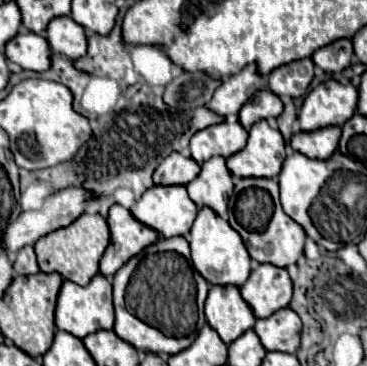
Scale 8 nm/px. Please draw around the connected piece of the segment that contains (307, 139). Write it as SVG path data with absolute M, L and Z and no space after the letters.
M335 125L321 127L315 131L299 131L291 135L291 147L295 151L305 153L307 157L325 159L337 151L339 137L341 137L341 129Z

